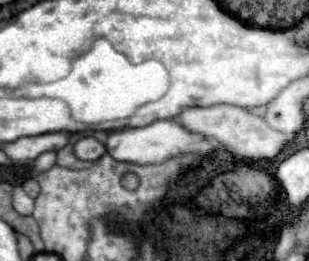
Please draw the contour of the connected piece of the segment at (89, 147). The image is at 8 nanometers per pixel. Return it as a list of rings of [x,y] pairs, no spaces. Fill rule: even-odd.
[[[86,136],[86,138],[80,138],[76,142],[74,152],[76,152],[76,156],[80,160],[96,160],[96,158],[100,158],[100,156],[106,154],[106,146],[100,140],[96,140],[92,136]]]

